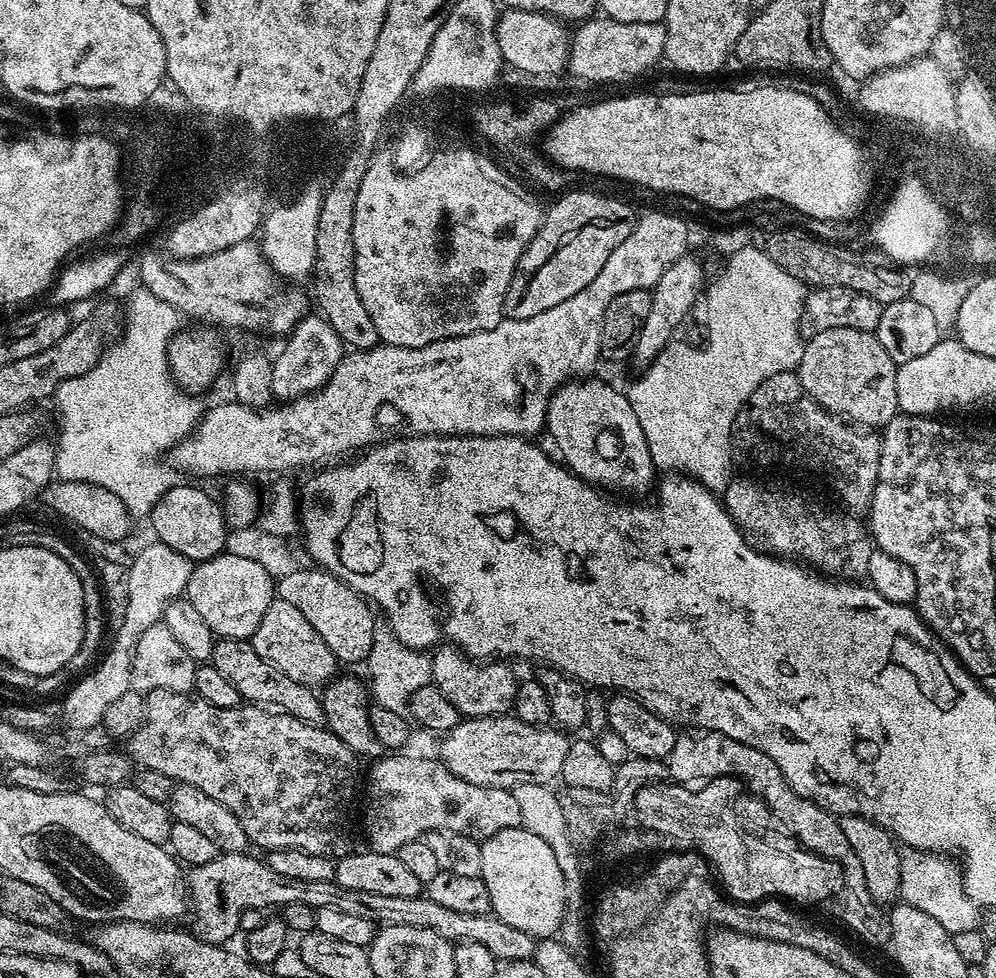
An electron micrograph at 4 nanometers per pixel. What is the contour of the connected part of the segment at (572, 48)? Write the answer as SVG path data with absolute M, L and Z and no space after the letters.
M592 16L577 28L569 39L567 71L588 84L616 84L619 80L632 80L650 71L663 59L666 40L663 21L624 23L605 16Z

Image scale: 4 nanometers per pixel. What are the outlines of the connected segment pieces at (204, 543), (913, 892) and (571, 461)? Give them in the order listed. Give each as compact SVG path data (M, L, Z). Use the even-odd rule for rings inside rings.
M173 483L168 492L162 494L159 501L151 510L152 528L156 531L155 539L161 544L178 550L187 560L199 562L209 560L225 551L224 528L226 517L221 505L216 504L200 488L192 484Z
M908 850L900 858L899 899L905 904L930 914L947 932L961 932L976 928L978 906L964 892L962 872L948 861L947 855L934 851Z
M585 379L583 382L569 382L560 385L551 393L548 400L548 418L546 432L552 435L556 443L559 459L571 469L576 476L604 490L617 488L617 493L636 492L640 484L644 484L652 475L657 475L658 469L653 464L651 452L648 449L646 434L638 422L638 414L634 414L634 406L628 401L623 391L619 392L612 384L604 380Z

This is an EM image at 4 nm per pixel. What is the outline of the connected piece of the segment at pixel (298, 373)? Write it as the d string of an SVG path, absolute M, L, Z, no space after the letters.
M304 314L287 333L284 349L277 354L272 365L272 390L271 395L287 402L295 400L298 396L304 396L308 392L314 392L321 384L328 380L330 374L340 364L346 352L344 341L338 338L334 326L326 322L319 314Z

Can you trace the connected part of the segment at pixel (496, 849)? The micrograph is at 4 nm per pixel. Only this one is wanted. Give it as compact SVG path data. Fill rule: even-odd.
M519 827L503 828L487 837L488 841L480 844L481 870L479 877L483 880L488 896L492 899L491 911L502 922L514 926L514 930L522 930L533 938L555 937L561 931L564 918L562 906L563 888L556 861L548 848L544 847L542 838Z

